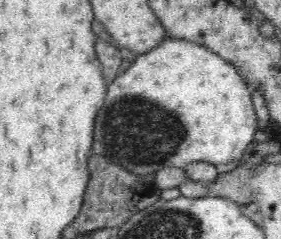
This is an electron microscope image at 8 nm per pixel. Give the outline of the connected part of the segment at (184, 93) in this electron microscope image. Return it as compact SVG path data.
M175 38L163 39L149 53L137 54L131 67L106 85L106 99L95 121L91 154L106 157L142 177L164 167L182 168L199 161L219 165L241 159L245 148L259 133L256 120L251 93L233 66L202 45Z

